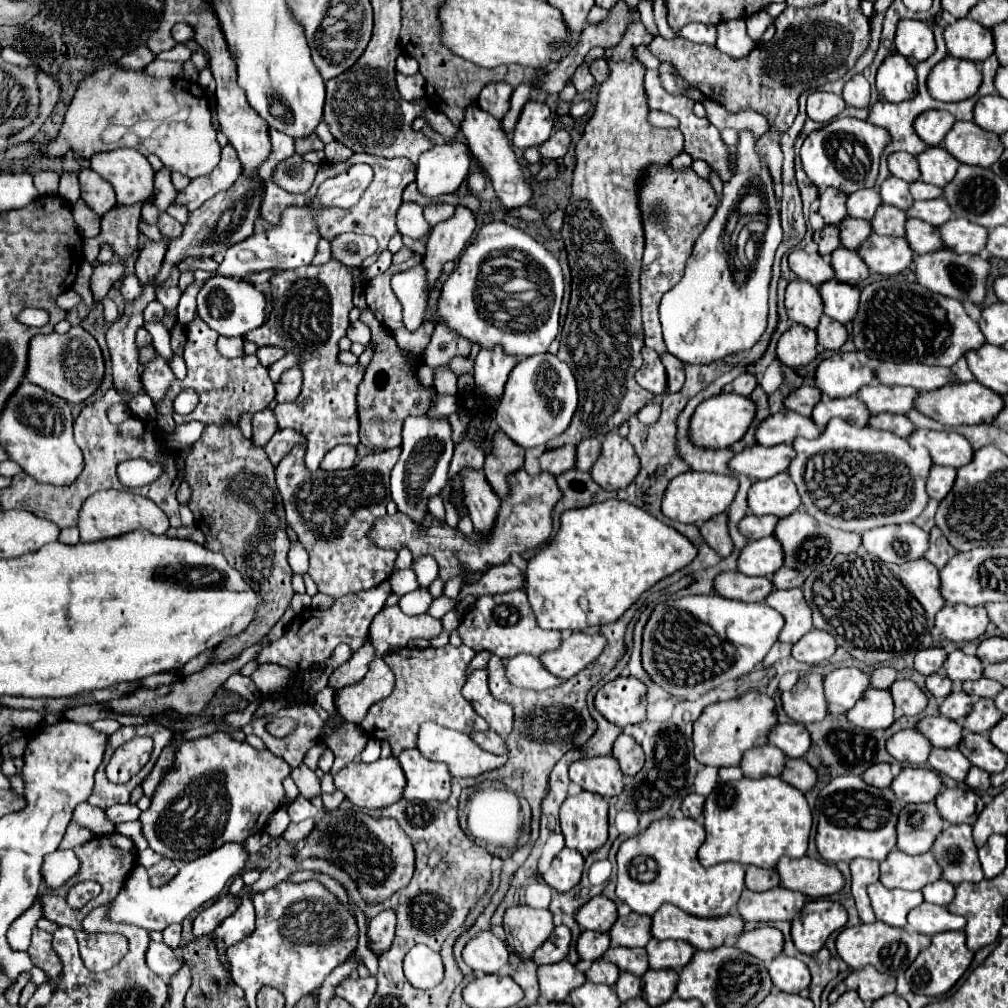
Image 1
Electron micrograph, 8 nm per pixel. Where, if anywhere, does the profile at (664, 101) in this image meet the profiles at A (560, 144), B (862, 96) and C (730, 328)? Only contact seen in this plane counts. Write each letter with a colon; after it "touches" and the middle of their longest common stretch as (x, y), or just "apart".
A: apart
B: apart
C: touches (734, 172)

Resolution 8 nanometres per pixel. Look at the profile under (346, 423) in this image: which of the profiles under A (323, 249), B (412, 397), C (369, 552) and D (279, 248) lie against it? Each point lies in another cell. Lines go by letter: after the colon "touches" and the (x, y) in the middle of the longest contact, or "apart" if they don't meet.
A: touches (322, 263)
B: touches (357, 407)
C: touches (304, 461)
D: touches (296, 267)

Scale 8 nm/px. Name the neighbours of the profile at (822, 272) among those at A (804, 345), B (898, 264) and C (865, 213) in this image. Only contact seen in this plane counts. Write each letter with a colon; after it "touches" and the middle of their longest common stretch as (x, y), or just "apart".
A: apart
B: apart
C: apart

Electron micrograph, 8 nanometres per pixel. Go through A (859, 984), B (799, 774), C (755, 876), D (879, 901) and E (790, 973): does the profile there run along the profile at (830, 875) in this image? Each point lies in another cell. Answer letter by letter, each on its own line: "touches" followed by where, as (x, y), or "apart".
A: apart
B: apart
C: touches (779, 876)
D: apart
E: apart

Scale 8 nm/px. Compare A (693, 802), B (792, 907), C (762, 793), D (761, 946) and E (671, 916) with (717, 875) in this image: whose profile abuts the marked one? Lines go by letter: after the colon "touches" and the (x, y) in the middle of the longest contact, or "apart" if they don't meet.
A: touches (692, 818)
B: touches (739, 898)
C: touches (716, 863)
D: apart
E: touches (690, 913)

